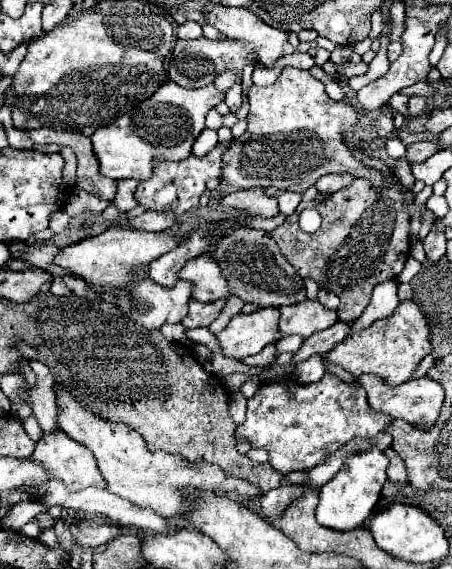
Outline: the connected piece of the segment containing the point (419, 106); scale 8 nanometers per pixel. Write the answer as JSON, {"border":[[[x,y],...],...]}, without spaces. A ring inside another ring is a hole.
{"border":[[[412,96],[408,100],[408,114],[410,116],[420,116],[426,112],[426,98],[424,96]]]}

